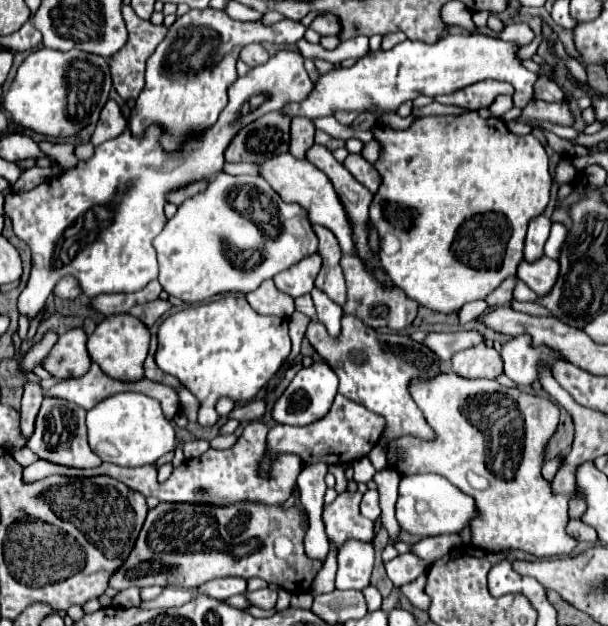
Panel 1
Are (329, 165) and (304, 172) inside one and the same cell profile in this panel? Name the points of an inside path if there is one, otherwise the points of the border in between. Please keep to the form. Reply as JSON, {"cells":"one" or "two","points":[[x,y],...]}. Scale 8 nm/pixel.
{"cells":"two","points":[[306,159],[315,165],[317,169],[323,171],[327,175],[328,180],[331,180],[349,216]]}

